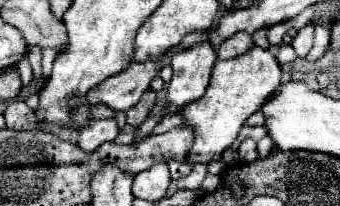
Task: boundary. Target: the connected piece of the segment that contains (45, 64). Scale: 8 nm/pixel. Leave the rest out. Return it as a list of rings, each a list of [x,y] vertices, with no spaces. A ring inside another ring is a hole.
[[[50,47],[42,49],[42,71],[44,71],[44,77],[50,77],[48,71],[52,69],[52,63],[56,59],[56,55],[58,55],[58,49],[50,49]]]

